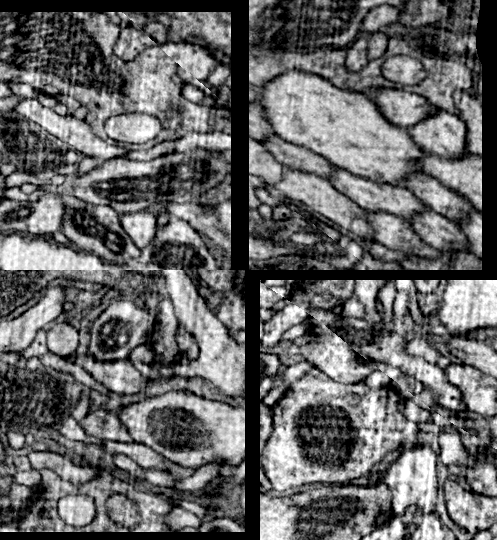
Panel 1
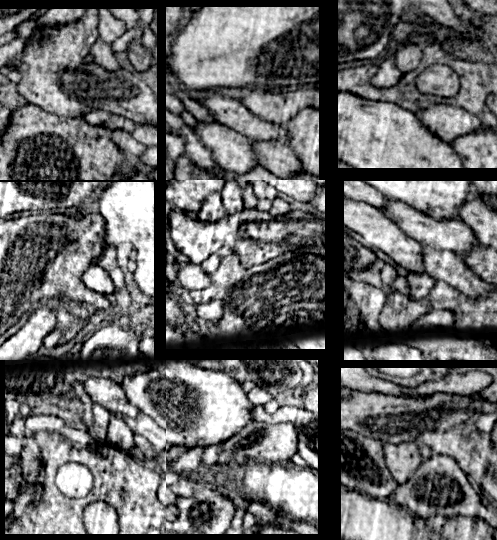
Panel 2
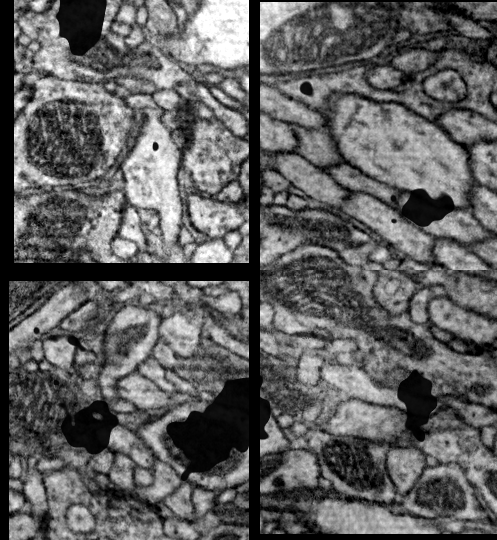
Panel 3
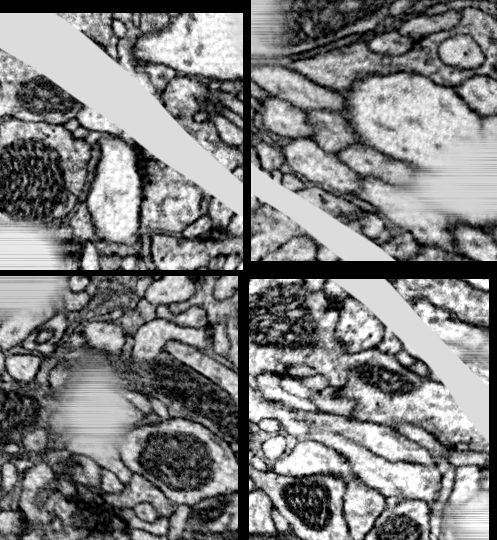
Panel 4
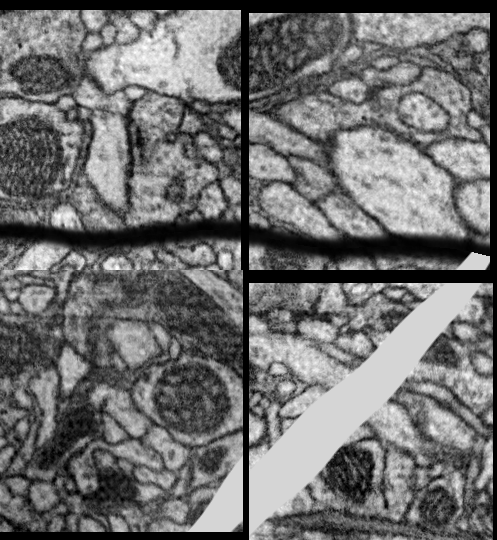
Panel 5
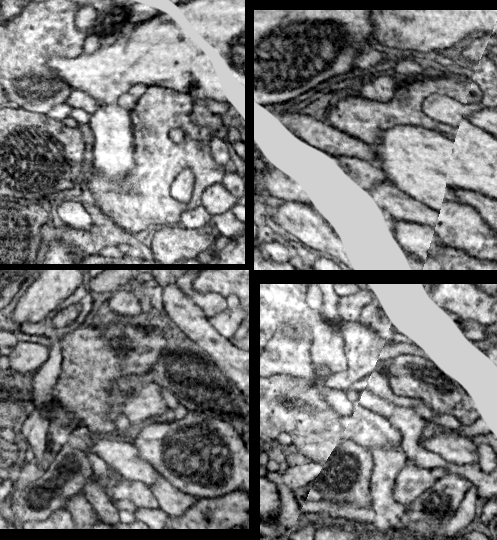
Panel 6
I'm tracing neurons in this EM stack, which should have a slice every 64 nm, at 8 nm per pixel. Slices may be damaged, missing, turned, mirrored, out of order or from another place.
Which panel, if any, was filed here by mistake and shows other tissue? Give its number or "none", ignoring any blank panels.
none

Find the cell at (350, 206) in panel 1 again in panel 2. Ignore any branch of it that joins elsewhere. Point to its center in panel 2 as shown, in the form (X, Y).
(362, 218)

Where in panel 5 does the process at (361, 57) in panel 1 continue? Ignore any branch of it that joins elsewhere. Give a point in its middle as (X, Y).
(354, 91)

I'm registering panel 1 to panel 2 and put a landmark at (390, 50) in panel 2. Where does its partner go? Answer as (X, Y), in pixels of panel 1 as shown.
(357, 40)

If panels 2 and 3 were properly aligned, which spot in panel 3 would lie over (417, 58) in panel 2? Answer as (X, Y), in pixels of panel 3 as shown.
(421, 59)

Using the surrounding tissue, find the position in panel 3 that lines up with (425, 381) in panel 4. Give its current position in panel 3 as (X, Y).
(455, 353)

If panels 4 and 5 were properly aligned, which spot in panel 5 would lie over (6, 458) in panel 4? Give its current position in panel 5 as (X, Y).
(17, 413)

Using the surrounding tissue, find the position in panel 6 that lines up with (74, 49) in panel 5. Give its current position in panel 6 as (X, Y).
(70, 60)

